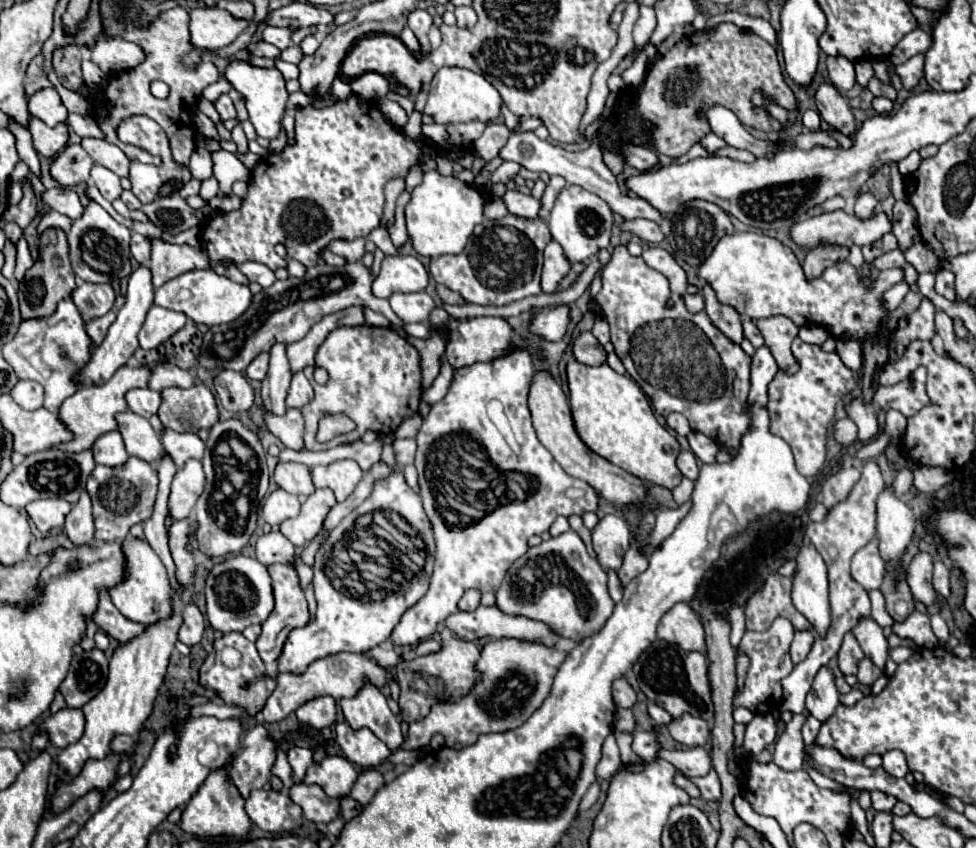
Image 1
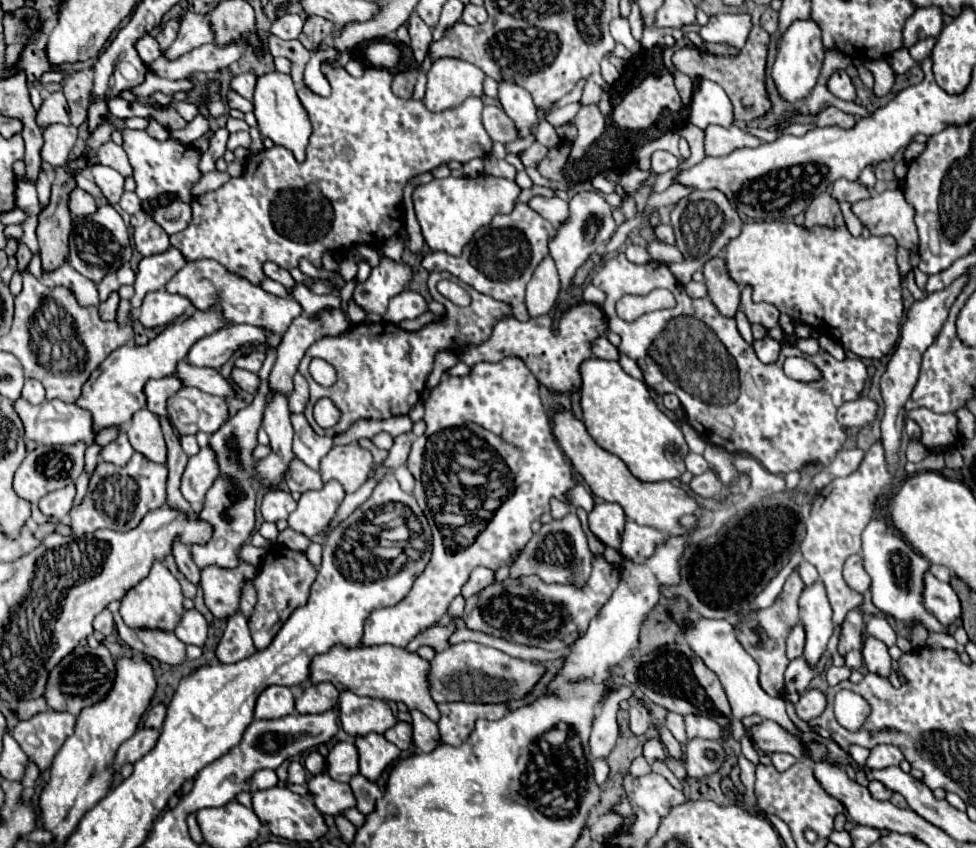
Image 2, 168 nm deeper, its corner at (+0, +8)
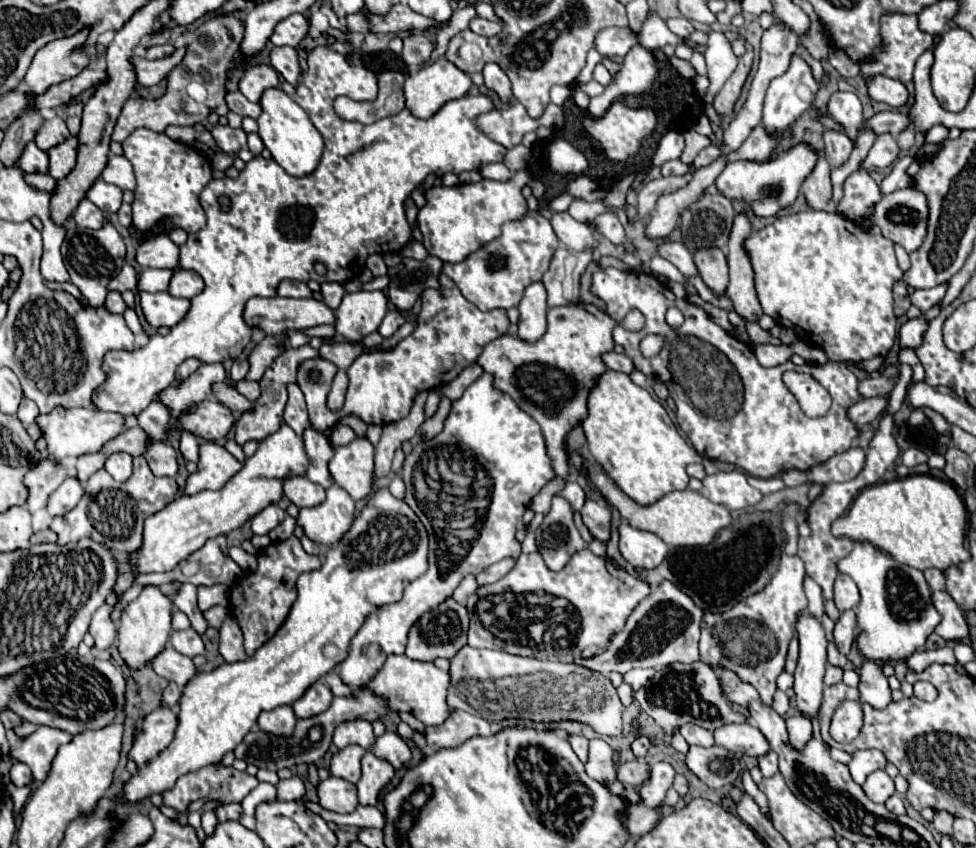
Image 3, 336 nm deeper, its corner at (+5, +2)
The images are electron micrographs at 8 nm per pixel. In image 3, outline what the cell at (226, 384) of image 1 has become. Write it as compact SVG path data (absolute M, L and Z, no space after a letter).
M239 380L235 382L237 392L241 392L249 402L255 402L259 398L259 384L251 382L251 380Z

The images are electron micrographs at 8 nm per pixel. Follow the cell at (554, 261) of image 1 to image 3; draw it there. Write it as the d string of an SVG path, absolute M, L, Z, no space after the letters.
M533 282L525 288L519 302L519 338L535 342L545 334L545 314L547 314L547 294L543 282Z

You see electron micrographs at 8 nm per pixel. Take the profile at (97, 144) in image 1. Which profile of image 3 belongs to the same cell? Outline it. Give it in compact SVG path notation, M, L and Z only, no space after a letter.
M109 154L109 162L101 172L101 178L109 184L119 186L121 190L135 190L135 176L129 160L125 156Z

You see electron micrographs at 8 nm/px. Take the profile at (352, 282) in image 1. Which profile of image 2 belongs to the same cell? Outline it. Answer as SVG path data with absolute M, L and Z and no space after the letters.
M228 324L222 330L200 338L188 352L188 364L198 368L220 368L228 362L238 346L266 342L262 328L250 328L250 324Z

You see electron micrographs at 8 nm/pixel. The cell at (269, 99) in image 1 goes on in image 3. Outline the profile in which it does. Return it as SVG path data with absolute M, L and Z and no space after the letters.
M269 88L261 96L261 116L257 118L259 124L259 138L263 140L265 148L271 152L275 162L291 176L305 176L315 170L323 152L323 138L317 128L311 124L305 110L287 96L281 88Z

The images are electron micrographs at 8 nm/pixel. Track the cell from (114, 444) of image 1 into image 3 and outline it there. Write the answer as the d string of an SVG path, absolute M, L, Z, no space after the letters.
M115 452L115 454L111 454L111 456L107 458L105 470L107 470L115 480L125 482L125 480L131 476L131 472L133 472L131 460L133 460L131 454L127 454L127 452Z

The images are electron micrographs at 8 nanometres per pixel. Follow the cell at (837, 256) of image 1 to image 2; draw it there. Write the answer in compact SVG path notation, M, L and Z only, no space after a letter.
M830 190L822 192L820 196L816 196L808 208L806 208L806 226L812 228L816 224L826 224L826 226L838 226L844 224L842 212L838 202L830 196Z

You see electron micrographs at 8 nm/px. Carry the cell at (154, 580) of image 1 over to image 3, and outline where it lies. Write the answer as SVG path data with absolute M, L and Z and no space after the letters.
M145 586L141 594L131 602L119 620L119 652L127 666L141 668L143 664L151 662L167 644L171 634L171 620L173 620L173 602L165 596L159 586Z

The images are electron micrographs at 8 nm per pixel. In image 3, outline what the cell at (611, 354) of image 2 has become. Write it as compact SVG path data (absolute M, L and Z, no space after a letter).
M605 352L603 356L603 362L607 368L611 370L617 370L617 372L623 372L623 374L631 374L635 368L633 368L633 362L625 356L625 354L617 354L617 352Z

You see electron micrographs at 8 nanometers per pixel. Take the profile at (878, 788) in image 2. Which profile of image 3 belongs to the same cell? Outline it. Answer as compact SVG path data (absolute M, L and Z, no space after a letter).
M877 770L869 774L869 778L863 784L863 792L873 800L873 802L885 802L889 796L895 794L895 784L893 780L885 774L885 770Z

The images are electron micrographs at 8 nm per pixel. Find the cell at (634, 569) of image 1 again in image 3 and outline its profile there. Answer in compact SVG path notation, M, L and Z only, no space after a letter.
M627 522L619 526L619 550L629 564L645 570L659 566L667 556L667 544L659 536L637 530Z

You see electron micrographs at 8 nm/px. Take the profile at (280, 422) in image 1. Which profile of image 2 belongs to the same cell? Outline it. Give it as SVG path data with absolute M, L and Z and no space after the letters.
M294 414L292 424L296 430L296 438L294 438L296 458L300 458L312 470L320 470L320 460L332 450L332 438L318 436L306 422L304 414Z

